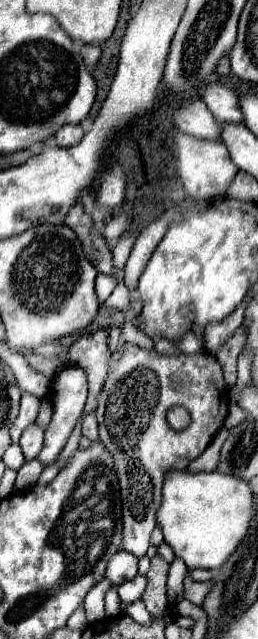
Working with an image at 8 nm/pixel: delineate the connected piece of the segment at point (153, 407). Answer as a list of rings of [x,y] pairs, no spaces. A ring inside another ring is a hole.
[[[125,344],[123,348],[125,348],[125,350],[123,350],[123,358],[121,358],[119,364],[107,374],[105,386],[103,386],[103,390],[101,390],[99,398],[97,398],[97,402],[99,402],[99,406],[97,406],[97,422],[99,422],[99,442],[113,454],[113,460],[115,460],[115,472],[117,472],[119,490],[121,490],[121,500],[123,500],[123,544],[121,544],[121,548],[127,550],[127,552],[131,552],[131,554],[137,556],[137,558],[143,558],[143,556],[147,554],[147,548],[149,548],[151,530],[157,526],[157,524],[155,524],[155,512],[157,512],[157,508],[159,508],[159,504],[161,504],[161,484],[163,484],[165,472],[171,470],[171,468],[175,468],[175,470],[187,468],[189,462],[195,460],[195,458],[209,446],[209,442],[213,440],[213,436],[217,434],[217,430],[223,426],[223,422],[225,422],[225,418],[227,418],[229,388],[227,388],[227,384],[225,384],[225,380],[223,380],[223,370],[221,370],[221,366],[217,364],[217,360],[215,360],[213,354],[201,352],[201,354],[165,356],[165,354],[157,354],[155,350],[141,350],[137,344]],[[171,406],[183,406],[183,408],[187,408],[189,414],[191,414],[191,424],[189,424],[185,430],[181,430],[181,432],[175,432],[175,430],[167,424],[167,420],[165,420],[165,414],[167,414],[167,410],[169,410]]]

